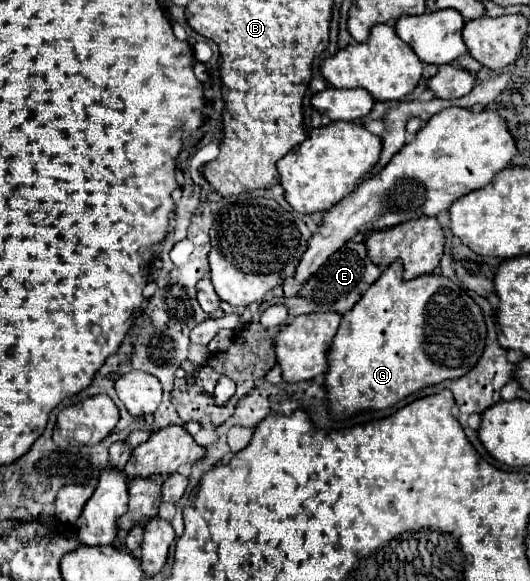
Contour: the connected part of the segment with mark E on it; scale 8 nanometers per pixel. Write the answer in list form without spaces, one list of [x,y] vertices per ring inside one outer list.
[[[346,242],[338,254],[334,254],[324,268],[320,268],[320,272],[316,272],[316,276],[312,276],[312,280],[308,280],[308,284],[304,284],[304,288],[300,288],[298,296],[294,298],[284,298],[280,300],[286,308],[288,308],[288,320],[294,320],[294,314],[312,314],[312,312],[346,312],[350,310],[356,300],[360,300],[362,292],[372,286],[376,282],[376,278],[380,276],[380,268],[370,260],[368,256],[368,248],[364,242]]]

